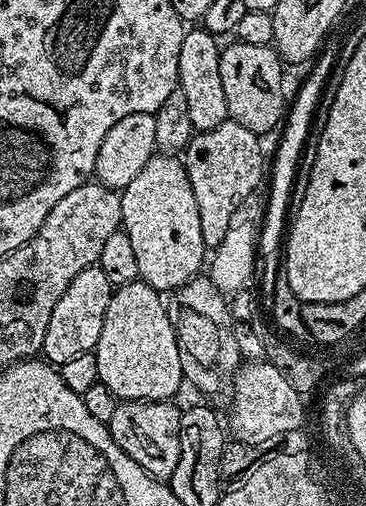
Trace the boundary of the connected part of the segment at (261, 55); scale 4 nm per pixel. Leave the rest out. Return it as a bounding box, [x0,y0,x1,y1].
[220,41,286,137]

